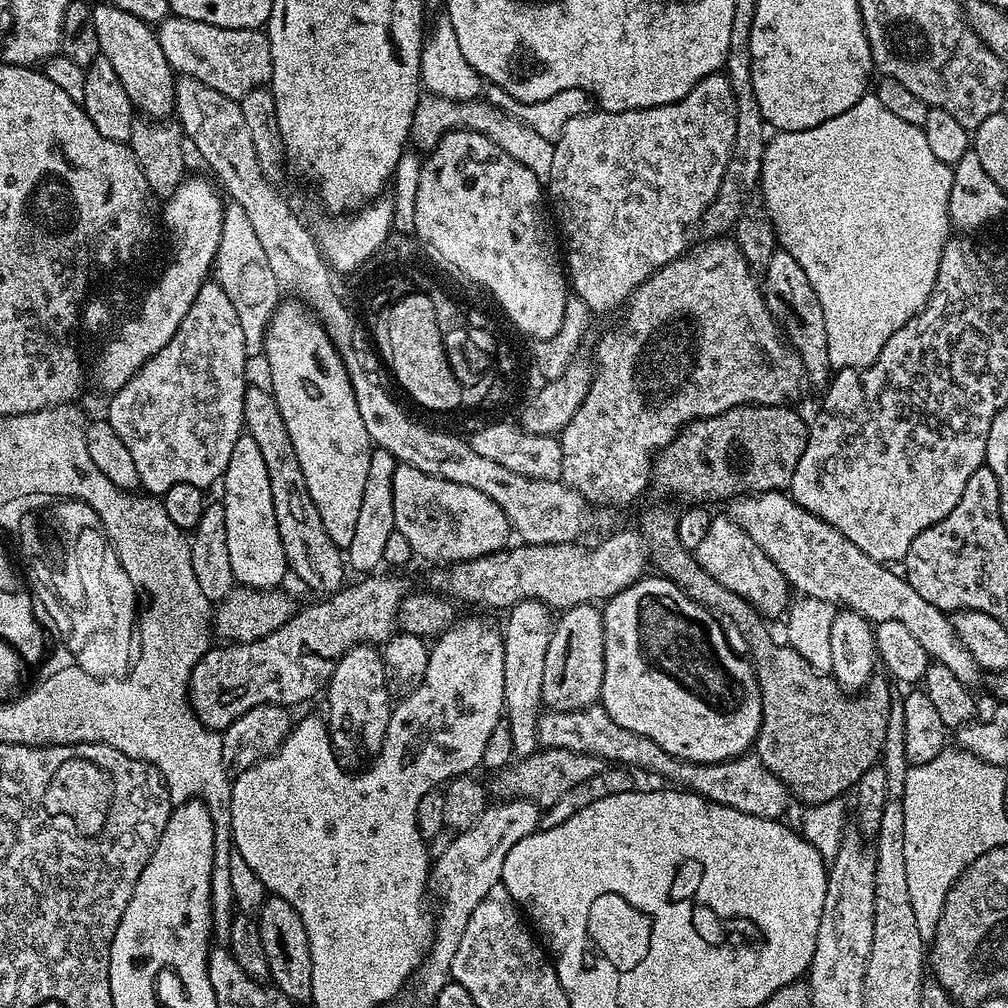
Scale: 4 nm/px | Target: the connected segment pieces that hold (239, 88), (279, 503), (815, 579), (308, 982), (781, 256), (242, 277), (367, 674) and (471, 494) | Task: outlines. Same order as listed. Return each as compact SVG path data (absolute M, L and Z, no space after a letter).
M170 14L160 21L155 34L158 46L162 46L162 54L166 54L166 62L173 73L196 78L198 82L210 86L210 90L218 90L218 94L226 94L231 100L239 102L252 88L265 87L271 81L272 47L263 31L255 28L223 28Z
M245 387L244 426L247 435L254 438L258 454L262 454L262 462L266 462L270 498L274 502L274 522L278 526L278 538L282 542L284 558L291 575L293 572L306 587L320 592L316 594L340 591L345 583L345 557L342 549L330 538L330 534L326 534L326 526L322 526L318 506L314 506L314 498L310 498L310 490L306 490L306 477L302 474L298 454L294 454L290 430L286 430L286 422L282 422L278 402L267 387Z
M783 491L757 492L754 496L738 496L727 501L726 508L730 519L754 538L756 545L778 570L782 570L795 591L797 588L804 596L835 602L874 624L882 621L902 623L933 661L948 665L964 685L976 685L982 670L957 638L949 615L943 609L931 606L905 577L892 572L885 563L862 554L850 538L794 503L791 495Z
M269 895L258 909L255 922L260 927L262 950L266 950L266 966L271 983L280 993L298 1006L304 1006L312 999L314 970L310 962L310 942L302 918L280 896Z
M778 250L762 273L762 291L766 306L780 325L785 341L802 362L807 383L823 389L829 383L832 363L826 346L826 318L822 314L822 302L818 302L818 294L814 294L810 278L806 278L802 266L798 266L788 252Z
M225 203L221 238L211 271L214 273L214 283L226 290L226 298L230 298L230 302L234 302L234 310L238 310L238 323L242 326L246 354L249 358L259 357L264 351L268 321L281 303L282 289L276 283L274 270L270 270L270 262L266 262L266 253L262 250L254 234L254 226L250 218L246 218L246 210L242 210L242 206Z
M355 644L338 662L326 685L328 692L328 737L332 750L345 765L356 766L359 760L375 757L384 745L388 723L392 720L393 697L387 688L384 657L379 647Z
M400 466L394 474L392 493L396 531L410 541L417 557L460 563L503 551L509 543L512 531L505 512L474 486L446 482L417 468Z

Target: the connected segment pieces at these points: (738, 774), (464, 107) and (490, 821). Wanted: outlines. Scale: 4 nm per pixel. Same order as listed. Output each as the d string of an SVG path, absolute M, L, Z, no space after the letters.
M603 706L579 708L573 712L545 711L537 722L537 741L540 748L557 748L558 750L574 750L582 754L596 756L599 760L623 766L629 770L641 768L652 776L661 776L669 780L669 785L679 786L689 792L697 792L715 804L725 804L732 810L742 810L746 814L783 817L788 808L790 789L783 784L764 763L754 754L736 756L733 760L723 760L717 764L695 764L677 756L666 754L658 742L646 738L642 734L634 734L634 730L626 730L626 726L618 726L614 718Z
M431 94L421 95L420 100L416 103L416 113L412 119L411 147L420 154L433 152L445 132L458 128L466 128L469 132L480 132L486 138L490 138L490 142L494 142L499 148L506 150L506 154L510 154L510 158L514 158L514 162L522 162L522 166L526 166L526 170L530 170L530 174L534 174L541 182L547 181L550 166L554 166L555 143L542 138L530 126L480 98L447 100Z
M506 800L493 803L484 809L482 818L474 822L465 832L453 835L453 840L444 848L440 857L435 857L430 868L430 884L441 896L440 913L434 916L434 935L428 945L424 959L414 976L416 996L420 1000L435 1001L436 996L450 982L454 954L466 934L466 922L474 914L478 902L490 894L490 890L502 881L502 866L506 854L514 850L522 838L540 828L542 809L529 800Z

